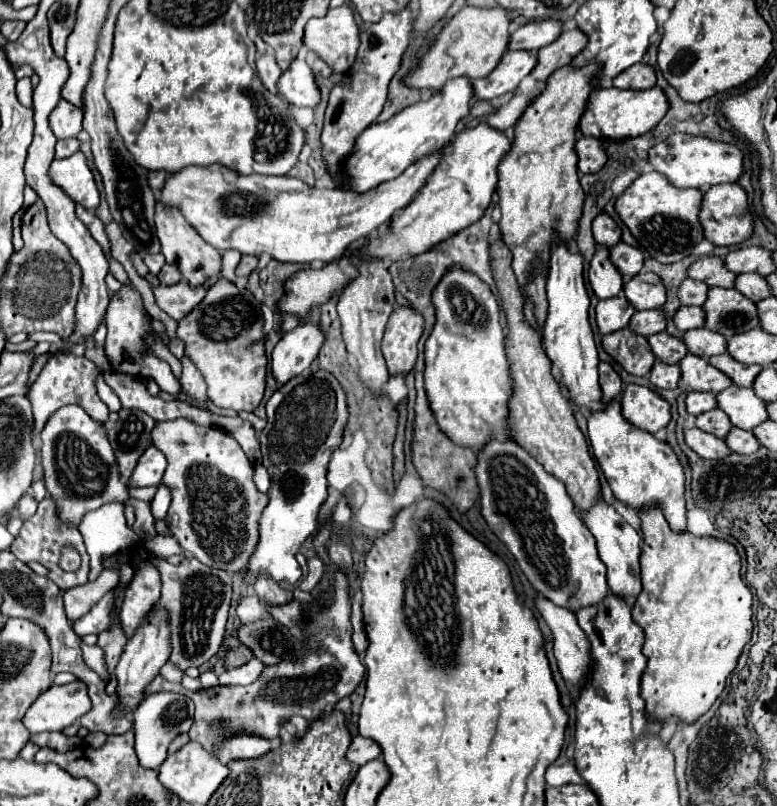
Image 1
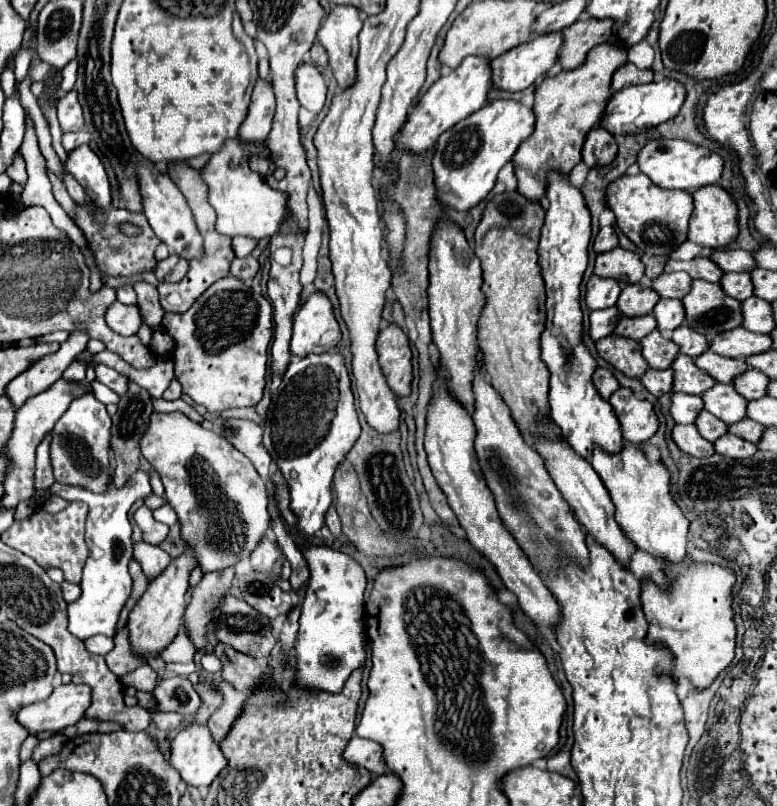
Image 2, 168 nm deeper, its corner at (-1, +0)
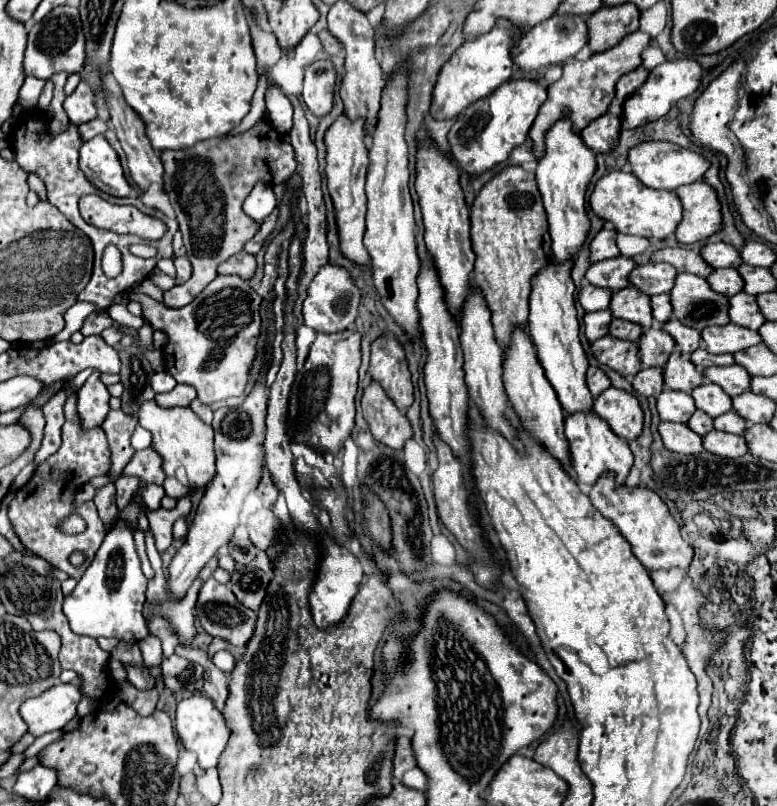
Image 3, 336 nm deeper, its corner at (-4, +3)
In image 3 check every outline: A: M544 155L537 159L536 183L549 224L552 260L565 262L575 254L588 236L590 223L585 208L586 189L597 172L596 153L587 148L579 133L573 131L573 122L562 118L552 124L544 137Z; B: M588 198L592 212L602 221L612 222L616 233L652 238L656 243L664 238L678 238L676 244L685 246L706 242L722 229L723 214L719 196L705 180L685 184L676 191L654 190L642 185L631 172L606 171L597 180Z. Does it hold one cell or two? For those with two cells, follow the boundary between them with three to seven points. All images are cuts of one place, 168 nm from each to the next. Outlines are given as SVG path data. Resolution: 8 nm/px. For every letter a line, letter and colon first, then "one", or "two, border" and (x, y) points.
A: one
B: two, border (675, 191), (674, 193), (681, 204), (681, 219), (675, 227), (673, 237)

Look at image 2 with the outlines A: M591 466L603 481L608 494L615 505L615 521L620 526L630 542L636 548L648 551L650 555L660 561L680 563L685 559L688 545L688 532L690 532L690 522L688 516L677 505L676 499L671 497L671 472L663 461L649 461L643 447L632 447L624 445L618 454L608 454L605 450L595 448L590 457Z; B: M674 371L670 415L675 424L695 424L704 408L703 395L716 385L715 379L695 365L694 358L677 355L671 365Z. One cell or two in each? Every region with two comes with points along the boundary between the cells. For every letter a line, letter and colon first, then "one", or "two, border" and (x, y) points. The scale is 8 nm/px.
A: one
B: two, border (672, 392), (687, 392), (699, 396)

